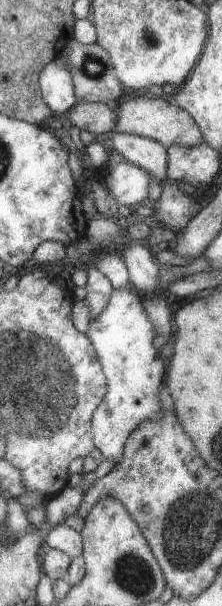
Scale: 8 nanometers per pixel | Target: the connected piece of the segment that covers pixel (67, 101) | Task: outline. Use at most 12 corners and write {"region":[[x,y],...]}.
{"region":[[62,53],[40,74],[44,102],[65,115],[77,105]]}

